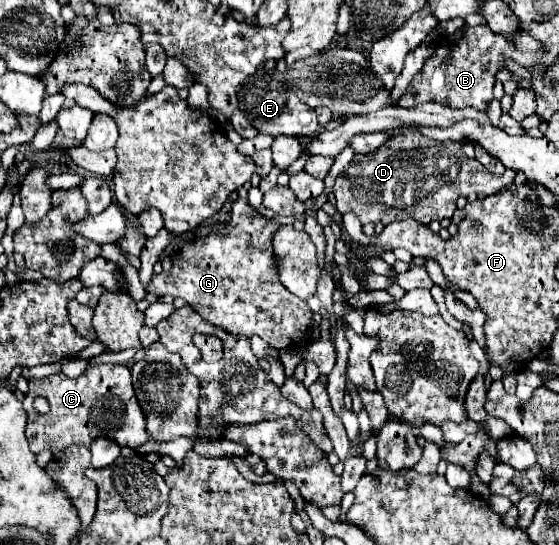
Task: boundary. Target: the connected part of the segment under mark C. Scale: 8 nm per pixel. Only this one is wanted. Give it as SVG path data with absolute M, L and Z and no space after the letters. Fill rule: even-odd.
M92 364L78 378L68 378L64 372L46 378L30 378L22 404L28 412L26 438L34 454L46 448L60 452L70 444L90 446L90 442L100 436L116 440L122 448L134 448L148 440L144 412L134 396L130 368L124 364ZM36 396L48 400L48 414L42 416L34 410L32 402Z

